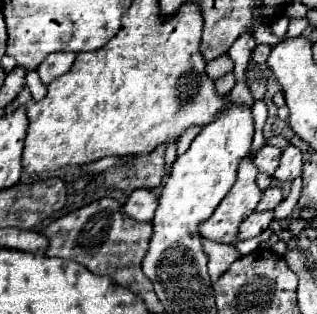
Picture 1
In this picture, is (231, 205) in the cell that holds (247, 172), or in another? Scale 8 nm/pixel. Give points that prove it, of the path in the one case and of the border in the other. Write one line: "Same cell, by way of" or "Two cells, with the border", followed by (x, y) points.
Same cell, by way of (239, 188)

